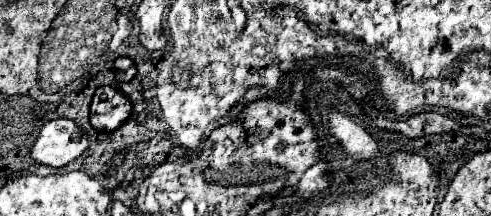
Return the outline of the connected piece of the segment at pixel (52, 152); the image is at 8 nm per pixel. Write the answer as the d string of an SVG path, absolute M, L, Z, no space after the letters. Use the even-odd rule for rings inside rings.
M58 118L42 126L30 156L40 164L62 168L80 158L88 148L88 134L74 120Z

